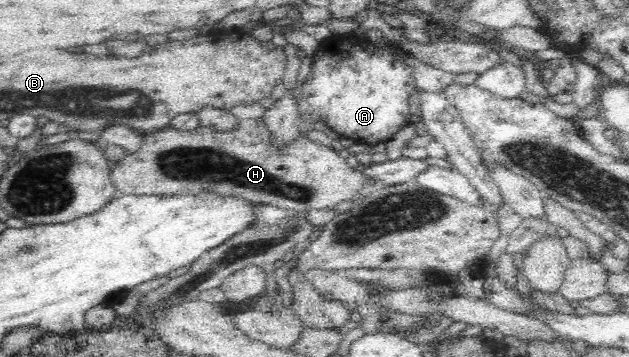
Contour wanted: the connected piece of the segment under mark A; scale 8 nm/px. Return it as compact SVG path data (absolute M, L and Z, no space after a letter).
M353 33L333 34L314 52L311 72L301 86L301 98L309 104L315 117L325 122L328 131L335 131L339 137L353 139L359 145L386 143L403 130L411 118L409 98L416 91L416 79L413 68L407 64L407 57L400 47L378 35L371 46L366 37L361 39Z

